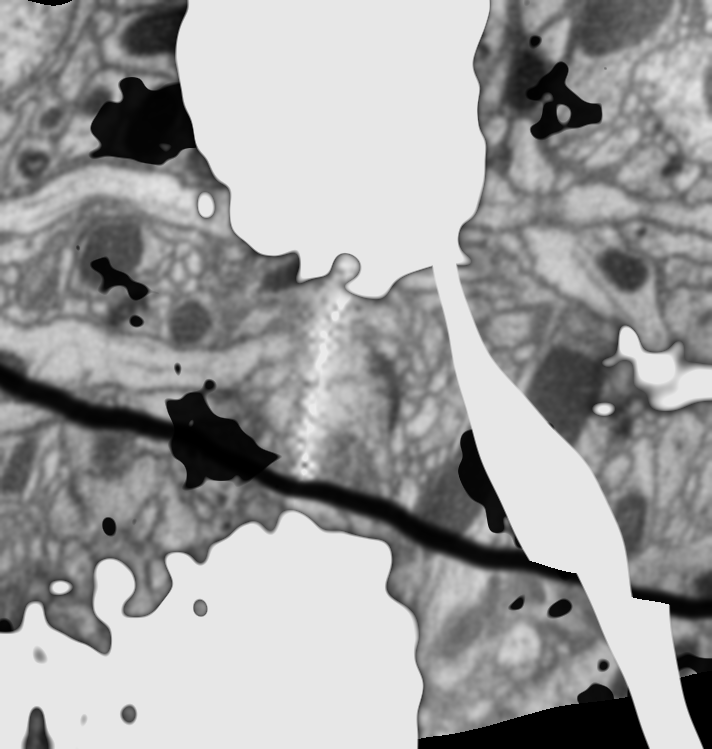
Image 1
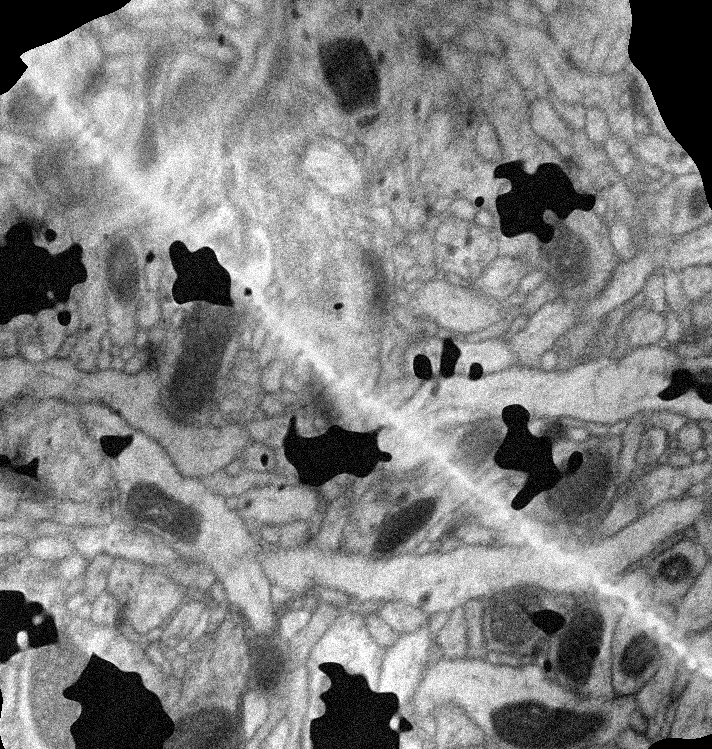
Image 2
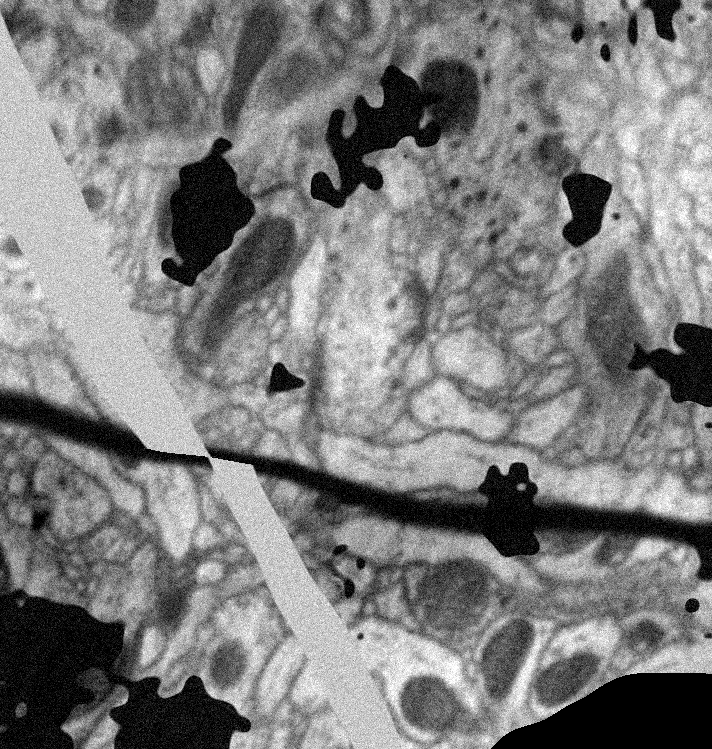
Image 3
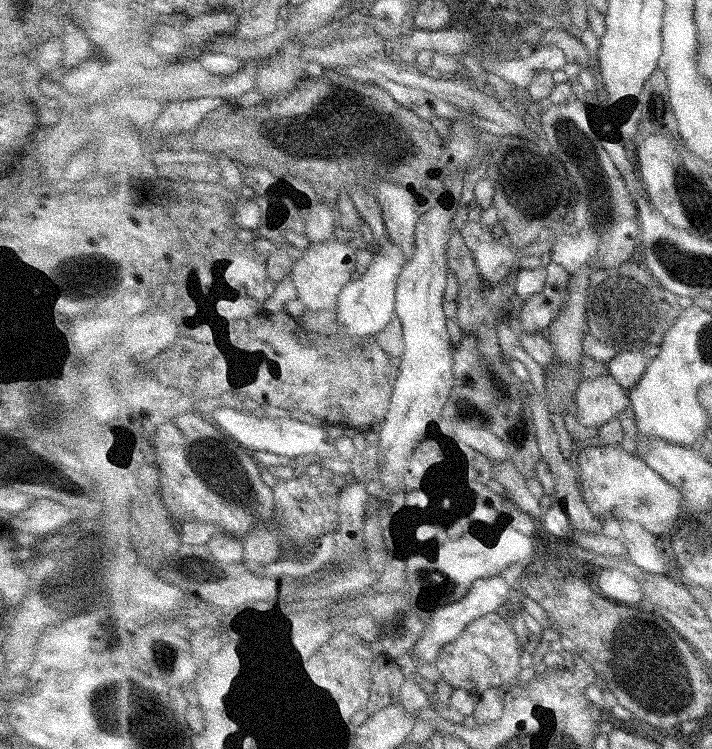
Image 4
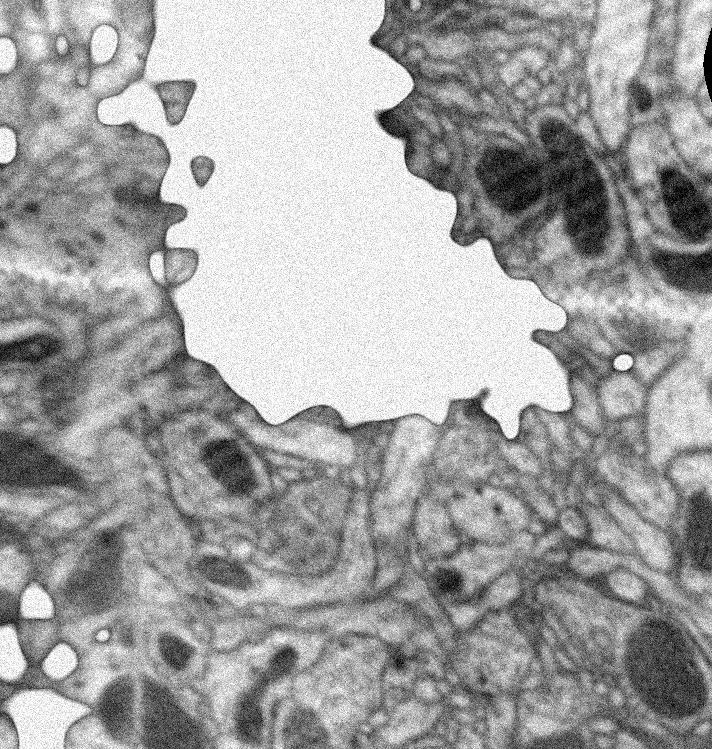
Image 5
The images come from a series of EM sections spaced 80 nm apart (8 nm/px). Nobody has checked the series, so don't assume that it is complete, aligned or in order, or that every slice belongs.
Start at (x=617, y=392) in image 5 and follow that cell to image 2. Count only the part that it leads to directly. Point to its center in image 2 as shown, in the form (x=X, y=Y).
(x=402, y=619)

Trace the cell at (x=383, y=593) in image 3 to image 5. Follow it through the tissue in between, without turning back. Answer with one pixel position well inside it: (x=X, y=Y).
(x=650, y=366)

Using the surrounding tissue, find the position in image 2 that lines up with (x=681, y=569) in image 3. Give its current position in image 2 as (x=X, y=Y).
(x=702, y=501)

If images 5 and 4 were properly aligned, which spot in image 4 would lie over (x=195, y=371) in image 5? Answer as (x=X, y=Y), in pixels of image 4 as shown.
(x=181, y=370)

